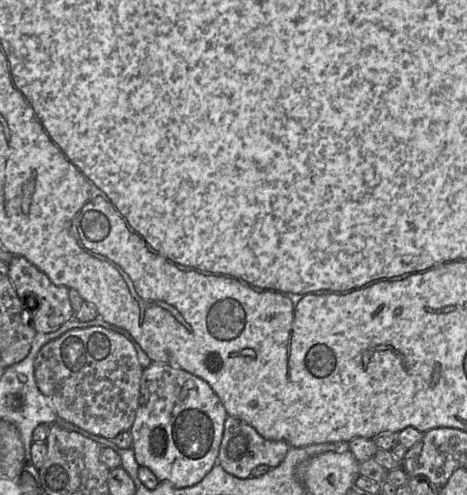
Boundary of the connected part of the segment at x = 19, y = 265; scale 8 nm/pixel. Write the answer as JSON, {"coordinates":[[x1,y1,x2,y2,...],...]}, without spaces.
{"coordinates":[[13,256,8,263,8,278,17,295,31,304,31,322,36,333,50,333,74,318,69,289,55,285,48,276,22,256]]}

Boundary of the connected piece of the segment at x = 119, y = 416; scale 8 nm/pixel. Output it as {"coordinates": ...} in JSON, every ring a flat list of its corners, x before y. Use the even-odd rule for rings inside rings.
{"coordinates":[[103,327,69,330,45,344,34,361,37,387,51,403,58,420,109,440,114,440,118,434,129,431,135,420,143,370,131,342,123,335]]}

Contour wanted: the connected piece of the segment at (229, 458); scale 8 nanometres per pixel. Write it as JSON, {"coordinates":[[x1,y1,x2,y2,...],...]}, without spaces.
{"coordinates":[[227,416,217,456,217,464,227,473,240,479,246,479,250,478,253,470,260,465,266,465,270,468,277,467,284,460,289,448,290,446,286,442,266,440,250,425,237,418]]}

